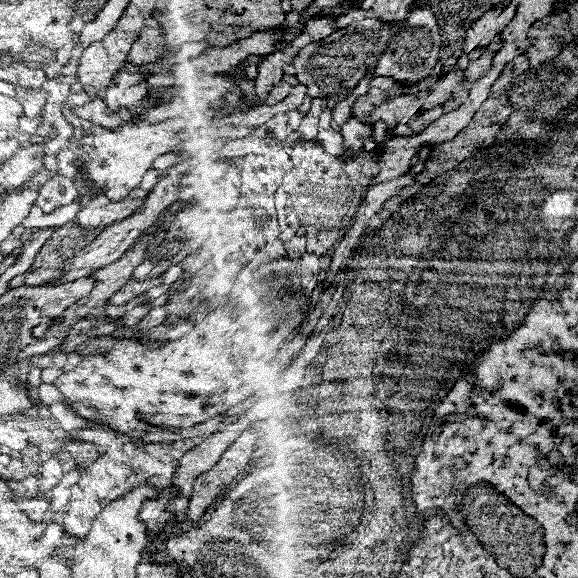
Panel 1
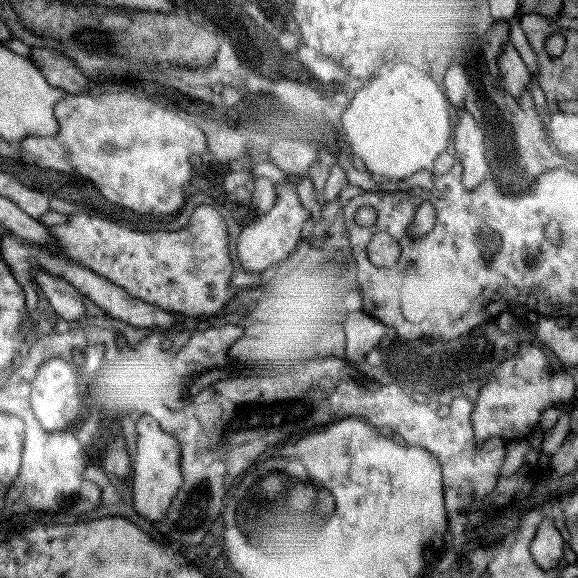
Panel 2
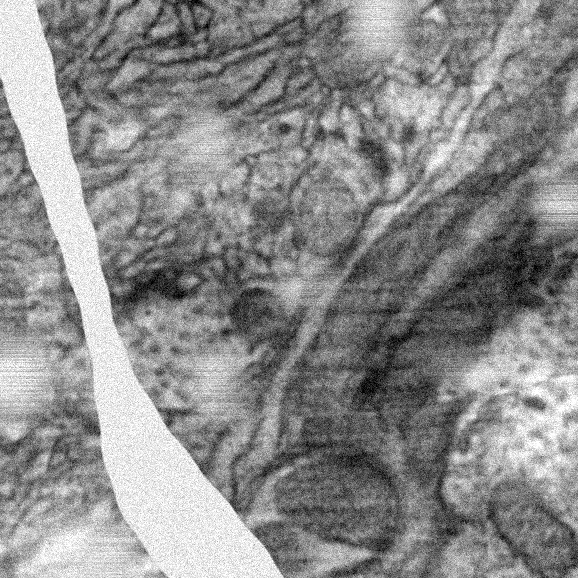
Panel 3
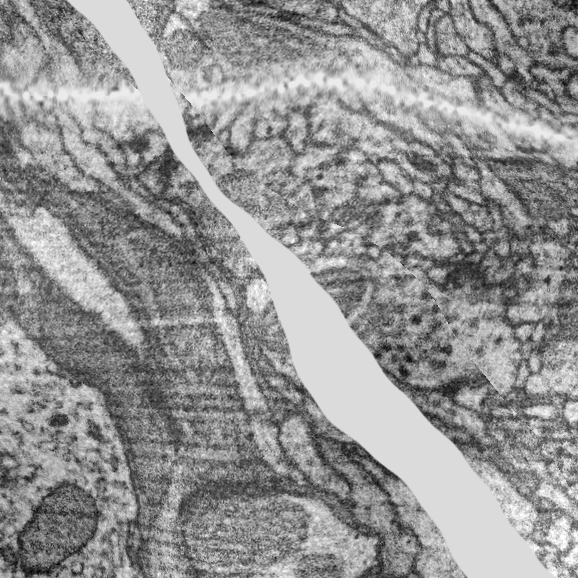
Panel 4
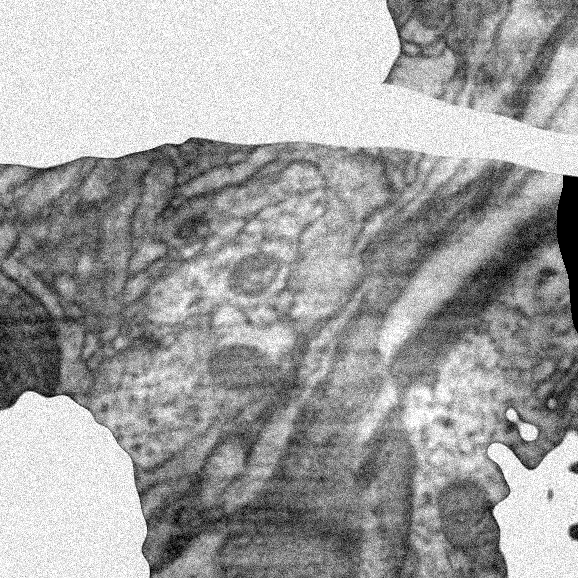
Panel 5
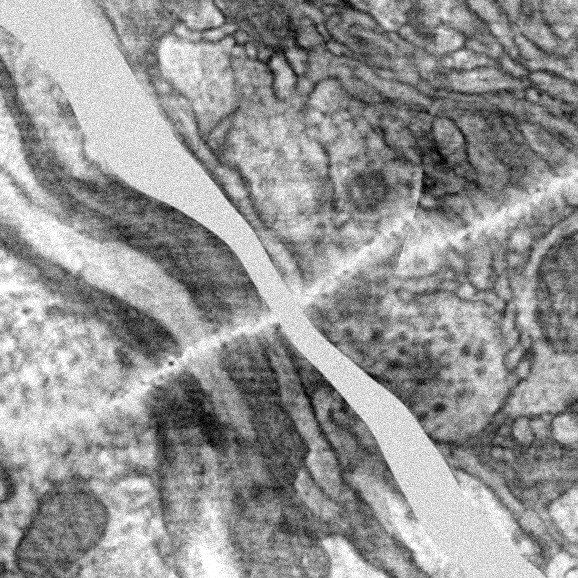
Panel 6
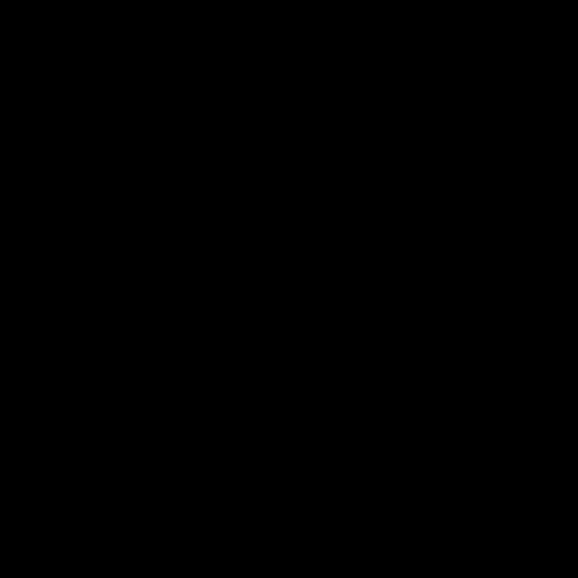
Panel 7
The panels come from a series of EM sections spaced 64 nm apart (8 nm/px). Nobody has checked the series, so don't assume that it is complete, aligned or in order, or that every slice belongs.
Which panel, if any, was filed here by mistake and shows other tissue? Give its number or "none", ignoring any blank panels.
2

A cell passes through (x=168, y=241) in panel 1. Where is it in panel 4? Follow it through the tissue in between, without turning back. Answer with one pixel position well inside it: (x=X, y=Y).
(x=474, y=215)

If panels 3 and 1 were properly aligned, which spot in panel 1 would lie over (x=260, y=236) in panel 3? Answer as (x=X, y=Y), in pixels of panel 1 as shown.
(x=252, y=240)

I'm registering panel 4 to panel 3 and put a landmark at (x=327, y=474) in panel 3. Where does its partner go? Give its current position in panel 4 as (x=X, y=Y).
(x=239, y=503)

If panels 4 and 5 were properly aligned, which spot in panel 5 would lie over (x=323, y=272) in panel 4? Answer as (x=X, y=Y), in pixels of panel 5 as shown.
(x=245, y=346)

